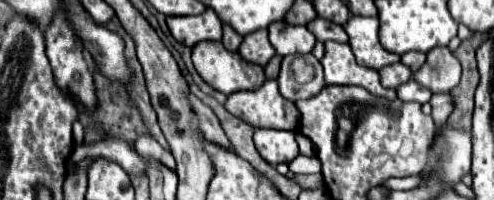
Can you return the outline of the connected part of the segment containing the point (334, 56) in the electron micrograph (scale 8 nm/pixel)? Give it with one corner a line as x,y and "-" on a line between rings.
326,42
324,46
326,46
326,54
322,58
322,66
324,66
324,76
326,76
328,86
332,86
332,84
362,86
374,96
394,100
396,90
386,90
380,84
380,78
378,78
376,70
356,64
356,58
354,58
348,44

